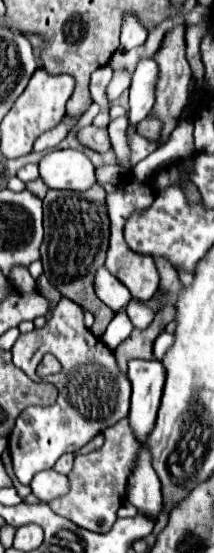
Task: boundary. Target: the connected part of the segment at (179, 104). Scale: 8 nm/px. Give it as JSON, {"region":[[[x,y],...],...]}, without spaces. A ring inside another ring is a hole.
{"region":[[[178,26],[174,28],[172,32],[166,34],[164,42],[162,42],[162,48],[156,52],[154,60],[158,64],[158,84],[156,84],[156,104],[152,106],[152,112],[148,114],[150,118],[156,116],[156,120],[160,120],[164,124],[164,132],[160,132],[160,140],[158,144],[164,144],[172,130],[178,126],[178,120],[180,120],[180,114],[184,112],[190,96],[188,96],[188,82],[190,82],[190,66],[188,66],[188,60],[186,60],[186,44],[184,44],[184,32],[186,28],[184,26]]]}

